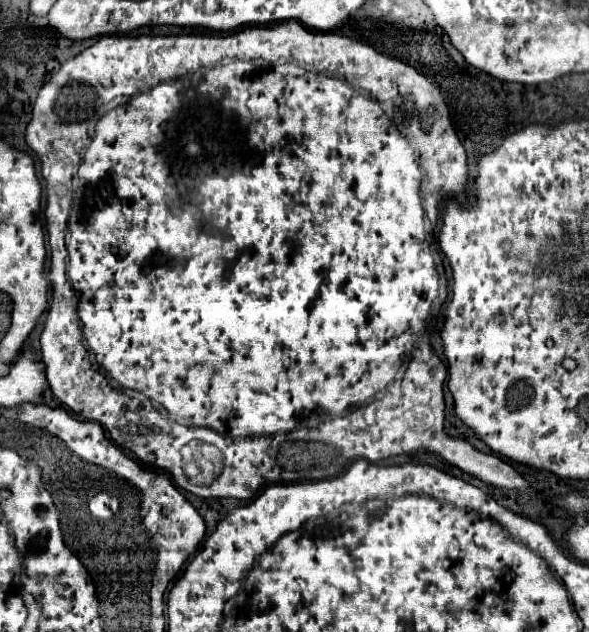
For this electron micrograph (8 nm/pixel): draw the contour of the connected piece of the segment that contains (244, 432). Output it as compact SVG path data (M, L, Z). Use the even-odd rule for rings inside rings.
M283 21L276 23L275 26L259 26L267 28L253 28L247 27L245 30L241 30L231 35L220 35L216 32L196 32L199 29L189 27L177 27L177 26L154 26L154 28L145 27L138 30L136 35L149 34L149 35L169 35L169 37L115 37L115 35L109 35L109 37L101 37L95 45L91 45L89 49L85 49L81 55L77 55L75 59L67 61L59 71L57 75L53 75L53 79L39 91L37 95L37 101L33 105L33 119L31 123L27 125L27 133L25 133L25 139L27 139L27 145L37 153L37 157L41 159L41 171L43 171L43 177L47 181L47 209L45 209L45 227L49 231L49 245L51 245L51 267L49 267L49 281L51 281L50 297L47 300L48 309L47 316L44 322L43 333L41 333L41 353L43 353L43 363L45 363L45 373L47 373L47 381L49 381L49 387L53 391L53 395L65 403L75 415L79 415L81 419L85 421L97 421L101 423L111 439L123 447L125 451L131 451L143 465L151 465L155 469L161 469L165 473L169 473L173 479L175 479L175 485L177 487L185 487L185 491L191 491L193 495L199 495L199 497L233 497L233 499L251 499L257 489L261 485L269 485L269 483L291 483L291 481L313 481L313 479L327 479L327 477L333 477L333 475L339 475L341 471L337 469L343 469L347 467L353 459L361 457L361 459L367 459L367 461L381 461L381 459L387 459L391 455L401 455L401 453L409 453L413 449L419 449L419 447L425 447L429 451L435 451L439 453L443 459L447 459L451 465L459 467L461 471L469 473L469 475L475 475L477 479L489 483L489 485L495 485L495 487L503 487L503 489L515 489L515 491L529 491L529 483L509 465L505 463L503 459L495 457L495 455L487 455L487 453L481 453L477 449L473 449L467 441L459 441L459 439L453 439L449 437L445 431L443 431L443 423L445 423L445 403L443 403L443 383L447 379L447 366L441 363L441 359L436 356L429 342L429 334L426 333L421 335L418 339L428 339L427 341L420 341L417 343L417 348L413 349L415 341L417 341L417 335L419 331L423 329L425 325L425 319L427 319L427 311L431 307L431 301L437 297L437 271L435 271L435 265L433 265L433 257L429 253L429 247L425 247L425 222L438 222L439 221L439 205L449 199L449 197L455 197L457 201L465 201L463 197L463 189L465 189L465 181L467 181L467 169L465 169L465 159L463 159L463 145L453 125L451 125L451 117L449 117L449 109L439 93L437 87L433 87L421 73L417 73L413 67L397 61L397 59L391 59L391 57L385 57L381 53L377 53L373 47L365 45L365 43L359 43L359 41L353 41L353 38L349 38L339 32L333 31L318 31L314 29L308 29L303 27L298 21ZM159 83L167 83L163 91L153 91L151 87L159 85ZM93 125L95 132L92 135L92 139L89 143L89 131L93 131ZM81 163L74 177L79 176L79 187L75 189L73 193L73 207L71 207L71 213L69 213L69 197L67 197L67 191L69 191L69 185L71 185L71 179L73 179L73 173L77 169L77 165ZM407 363L409 365L405 369L401 369L401 379L393 381L397 369ZM191 439L201 439L201 441L207 441L207 443L213 443L217 445L223 453L225 453L225 469L221 473L221 477L217 481L213 481L211 485L205 485L205 487L199 487L199 485L193 485L185 479L183 471L181 471L181 455L179 455L179 449L191 441Z

